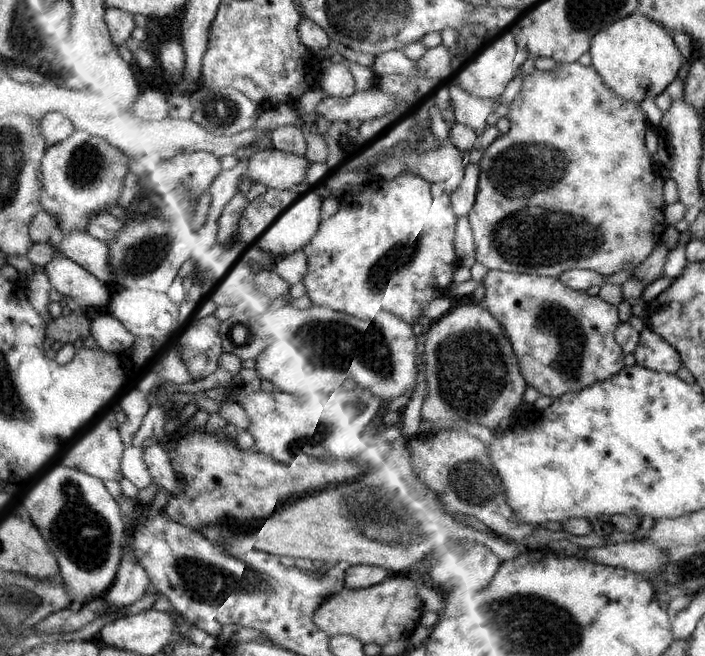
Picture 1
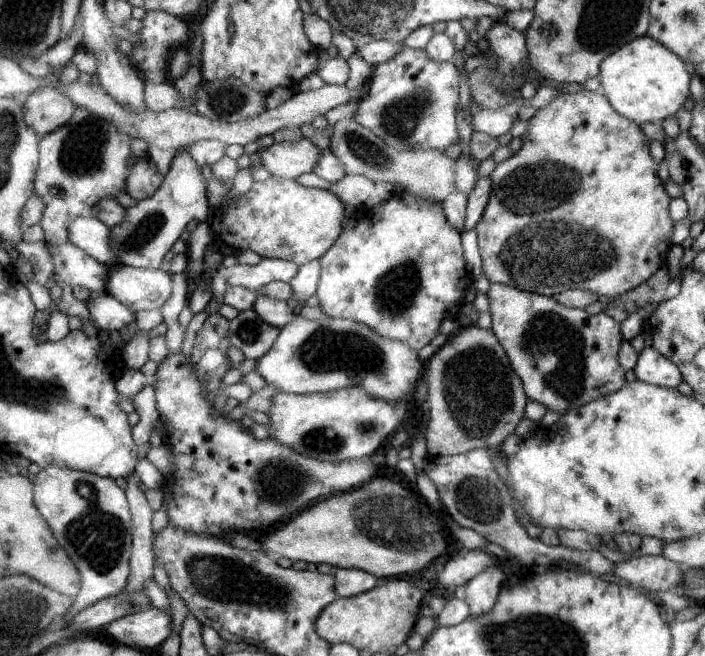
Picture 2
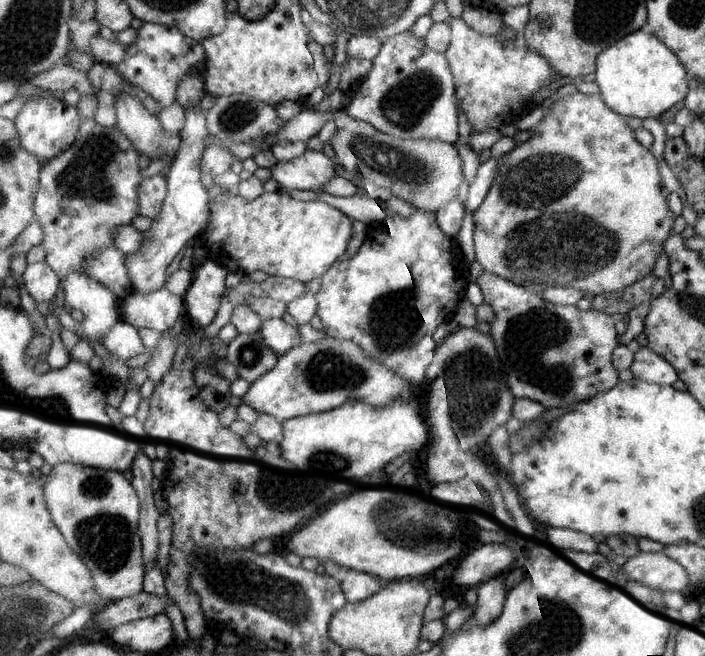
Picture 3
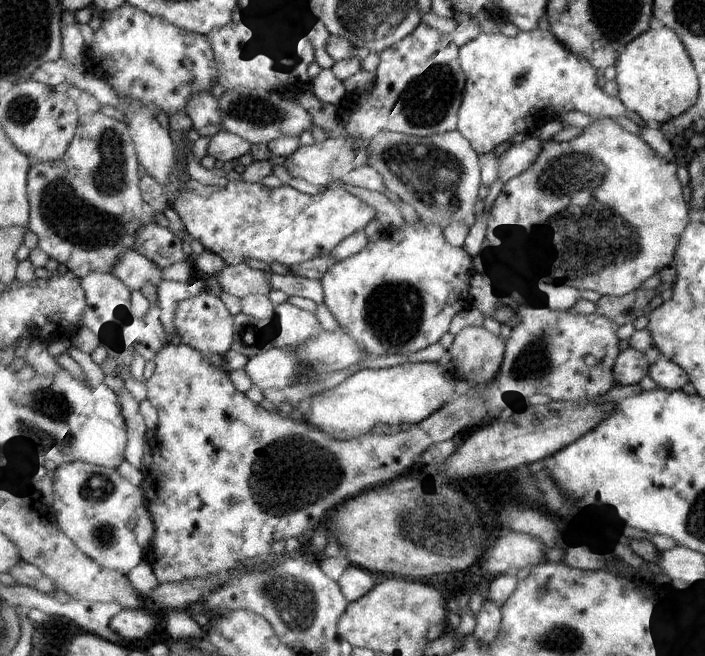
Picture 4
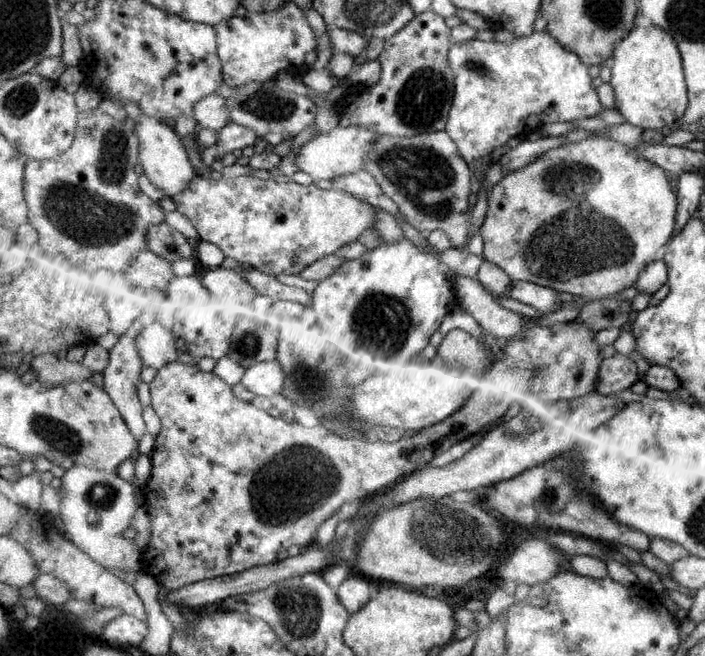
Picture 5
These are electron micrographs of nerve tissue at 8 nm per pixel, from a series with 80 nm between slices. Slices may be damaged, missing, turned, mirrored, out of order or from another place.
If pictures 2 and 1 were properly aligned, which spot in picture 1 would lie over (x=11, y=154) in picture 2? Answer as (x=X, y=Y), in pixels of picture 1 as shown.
(x=16, y=173)

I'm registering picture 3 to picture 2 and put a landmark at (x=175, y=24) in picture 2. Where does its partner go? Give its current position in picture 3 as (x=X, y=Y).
(x=178, y=38)

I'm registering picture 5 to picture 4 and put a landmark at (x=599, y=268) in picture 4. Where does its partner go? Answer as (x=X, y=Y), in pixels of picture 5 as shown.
(x=588, y=271)

